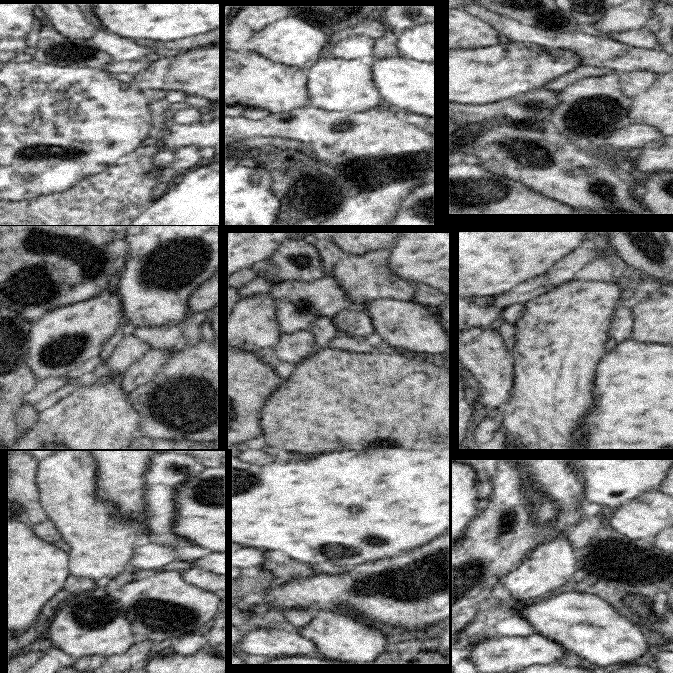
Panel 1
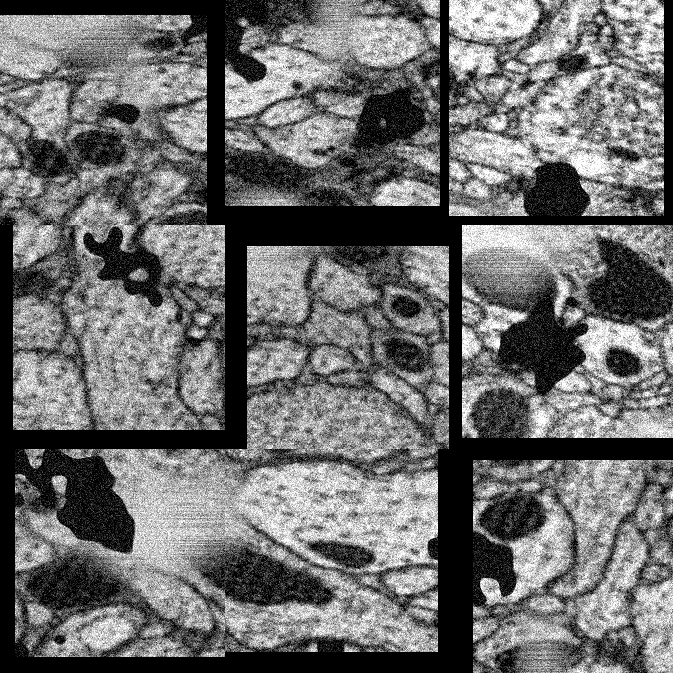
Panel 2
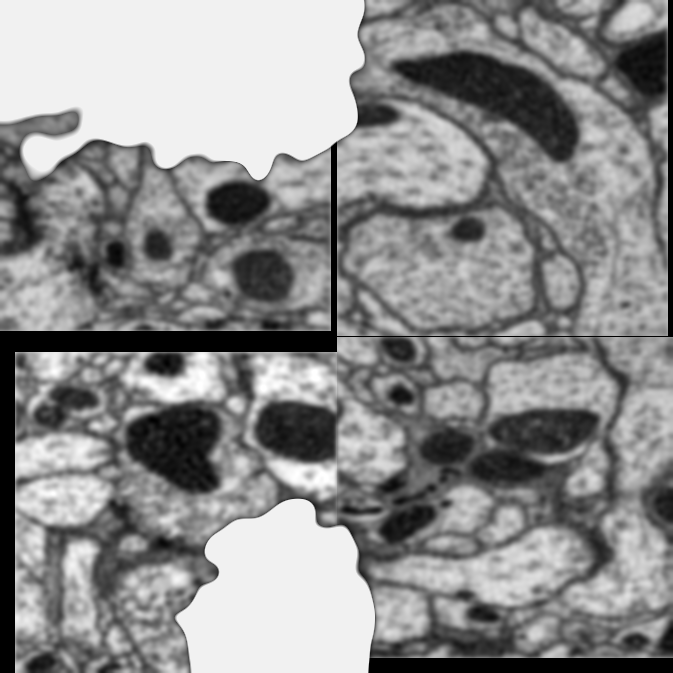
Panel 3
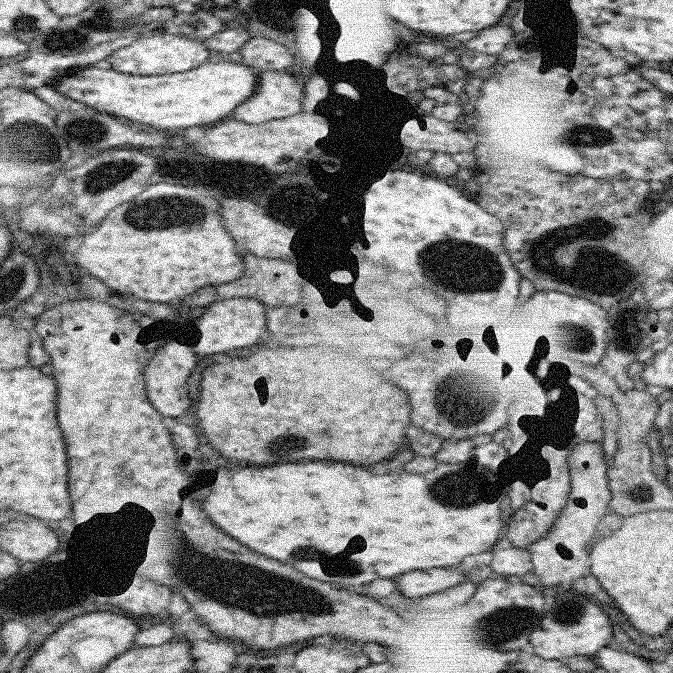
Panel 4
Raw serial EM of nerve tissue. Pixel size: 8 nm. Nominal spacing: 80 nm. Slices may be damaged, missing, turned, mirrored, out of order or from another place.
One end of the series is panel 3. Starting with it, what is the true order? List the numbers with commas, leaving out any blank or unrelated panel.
3, 2, 4, 1

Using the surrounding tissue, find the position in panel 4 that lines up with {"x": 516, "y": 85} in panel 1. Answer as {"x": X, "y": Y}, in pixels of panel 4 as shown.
{"x": 105, "y": 107}

